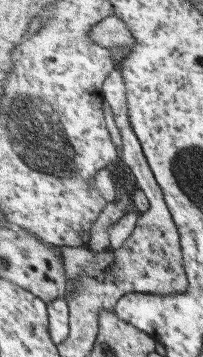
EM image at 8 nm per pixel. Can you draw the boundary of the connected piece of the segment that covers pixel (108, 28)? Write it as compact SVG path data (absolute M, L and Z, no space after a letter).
M116 16L102 20L97 26L94 26L94 30L90 30L88 37L95 44L113 48L114 50L121 46L127 46L132 50L135 45L132 31L128 29L126 22Z

